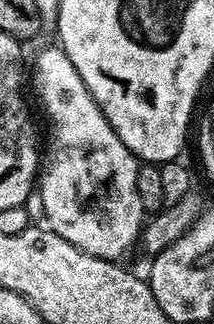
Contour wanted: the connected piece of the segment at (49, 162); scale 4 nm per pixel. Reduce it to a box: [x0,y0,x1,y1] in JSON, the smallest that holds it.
[33,44,143,260]

